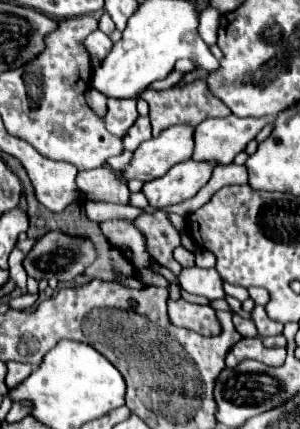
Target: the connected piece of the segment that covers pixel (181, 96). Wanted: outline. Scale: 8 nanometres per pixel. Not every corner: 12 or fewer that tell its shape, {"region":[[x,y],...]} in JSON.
{"region":[[207,84],[145,90],[153,136],[231,112]]}

